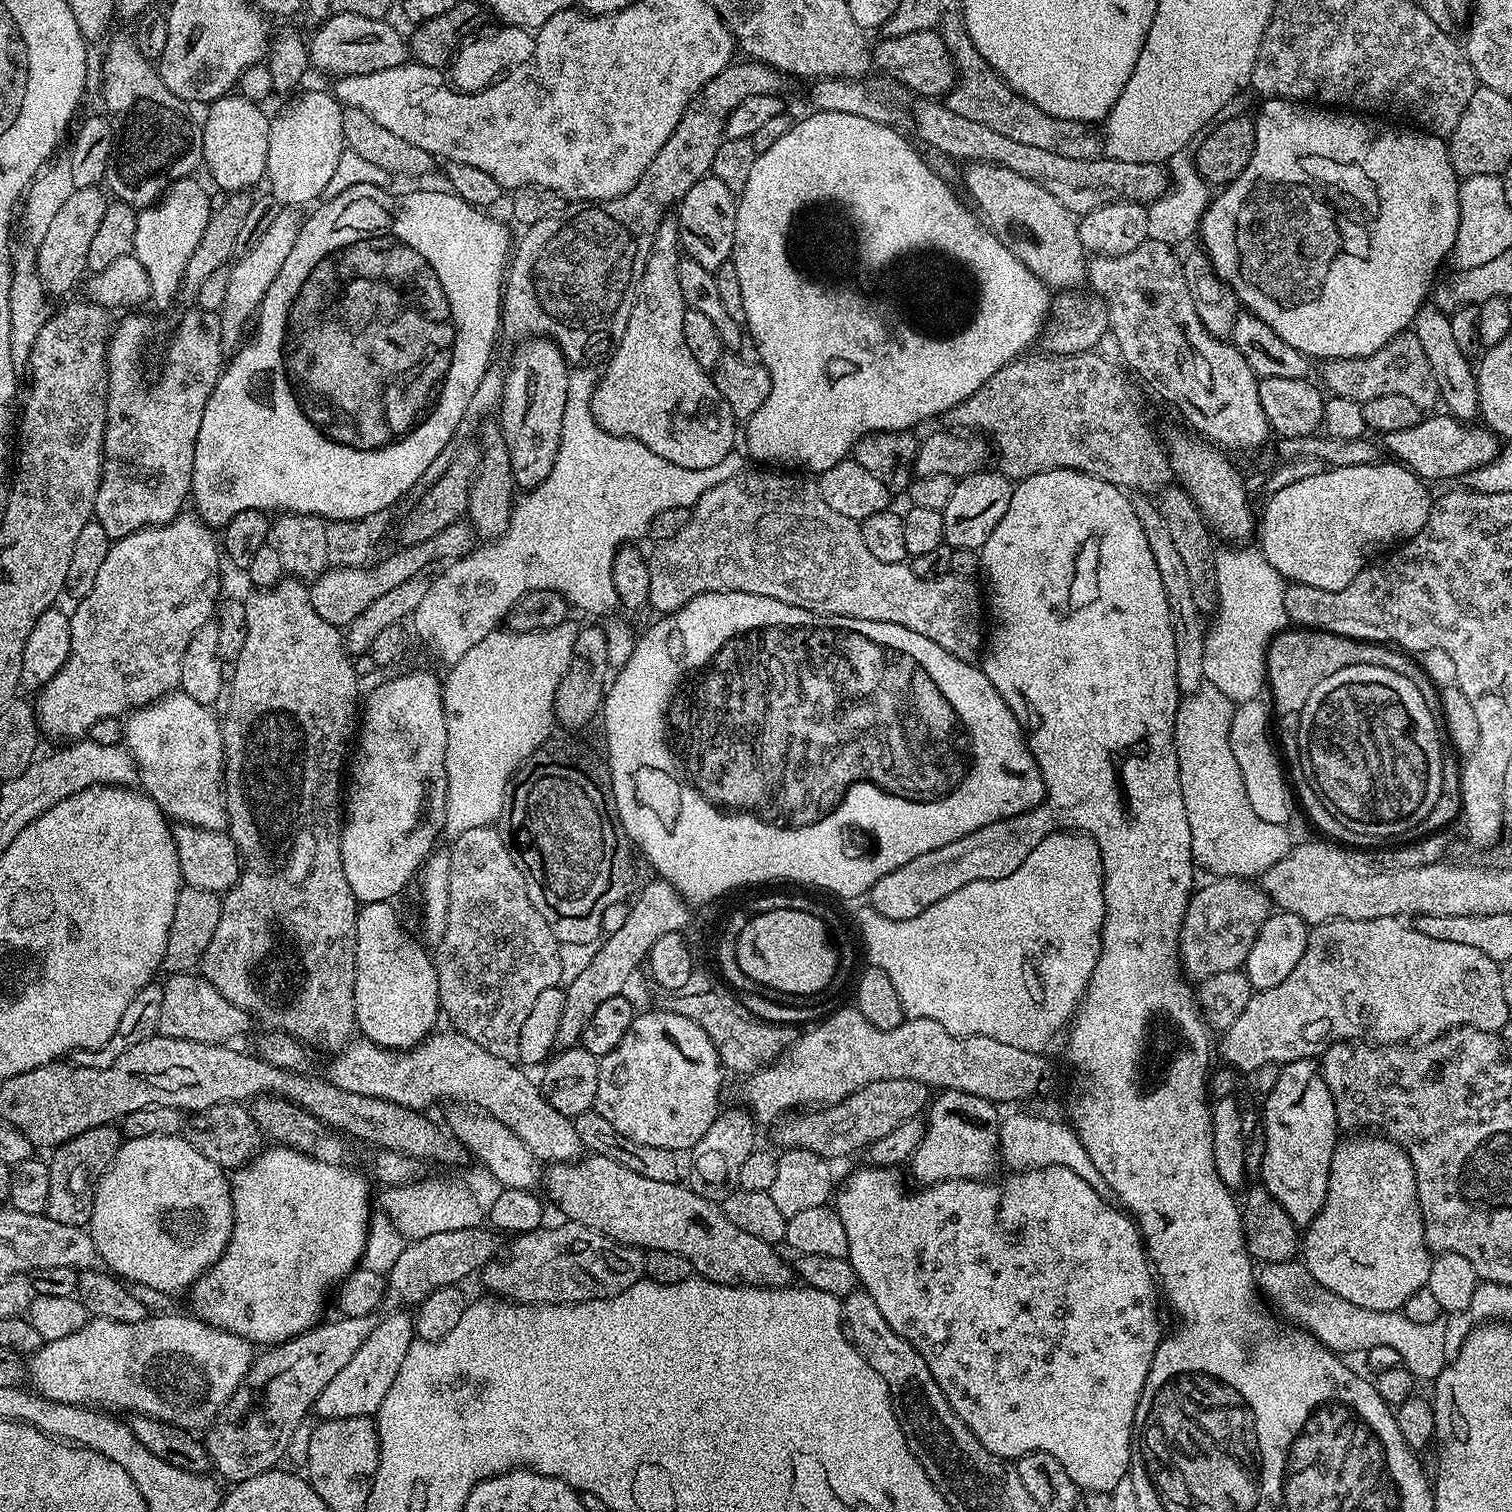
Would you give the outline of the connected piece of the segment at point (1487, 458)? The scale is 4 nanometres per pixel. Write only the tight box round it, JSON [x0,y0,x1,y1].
[1390,414,1502,482]

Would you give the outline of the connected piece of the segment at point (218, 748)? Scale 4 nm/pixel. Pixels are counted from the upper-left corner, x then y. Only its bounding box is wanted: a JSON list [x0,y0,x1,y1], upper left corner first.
[122,692,228,832]

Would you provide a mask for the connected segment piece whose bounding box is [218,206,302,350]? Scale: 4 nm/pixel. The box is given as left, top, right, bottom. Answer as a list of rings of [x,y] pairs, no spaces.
[[[281,207],[280,213],[267,228],[266,234],[246,248],[243,254],[237,255],[234,263],[228,268],[226,302],[218,313],[222,322],[222,346],[225,350],[235,349],[241,343],[240,335],[243,334],[244,327],[247,324],[249,327],[250,321],[257,315],[266,290],[270,290],[274,278],[278,278],[278,270],[282,270],[290,250],[294,250],[294,242],[298,238],[302,223],[302,216],[298,213],[300,212],[295,207]]]

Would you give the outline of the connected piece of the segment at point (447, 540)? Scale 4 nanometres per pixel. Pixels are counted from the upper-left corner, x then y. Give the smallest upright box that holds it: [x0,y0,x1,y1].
[309,520,478,628]

